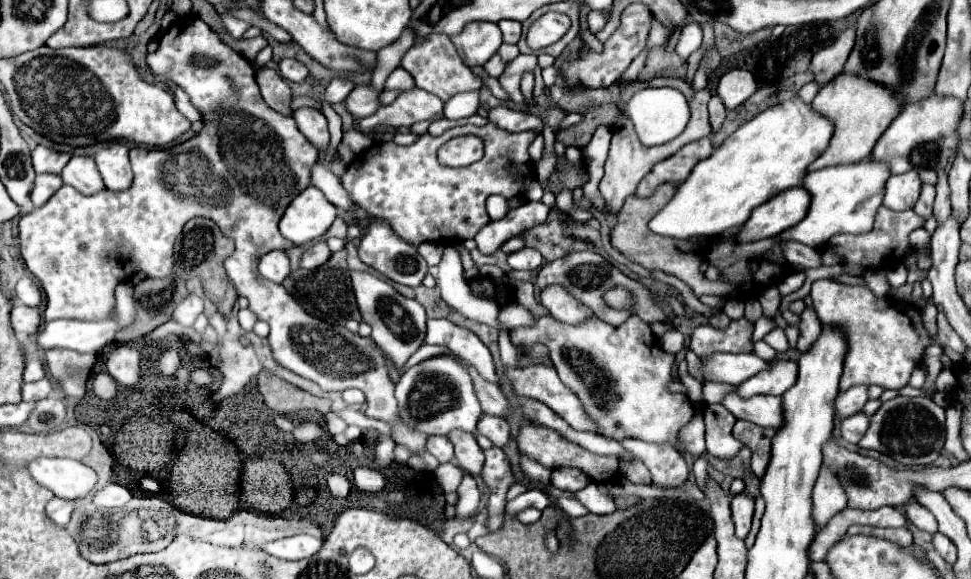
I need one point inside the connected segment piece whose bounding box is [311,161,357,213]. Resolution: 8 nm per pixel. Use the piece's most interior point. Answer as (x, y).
(322, 177)

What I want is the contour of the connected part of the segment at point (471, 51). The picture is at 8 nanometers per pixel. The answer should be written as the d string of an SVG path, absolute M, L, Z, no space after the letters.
M469 23L459 35L453 35L451 41L463 63L477 67L499 51L501 31L495 23Z

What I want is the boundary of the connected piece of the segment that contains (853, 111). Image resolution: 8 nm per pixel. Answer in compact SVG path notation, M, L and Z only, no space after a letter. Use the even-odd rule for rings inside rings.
M843 71L819 89L813 101L813 109L835 123L835 133L827 151L809 165L809 171L841 163L857 163L871 155L877 139L885 133L885 129L901 113L903 107L895 103L895 95L891 95L891 91L883 91L883 87L877 83L867 83L867 79L859 79L859 75L847 75L847 71Z

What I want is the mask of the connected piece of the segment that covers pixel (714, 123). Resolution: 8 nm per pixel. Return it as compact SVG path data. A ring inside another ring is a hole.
M713 95L709 101L709 125L713 131L719 131L721 123L725 121L725 115L727 115L725 105L721 103L721 99L717 95Z

